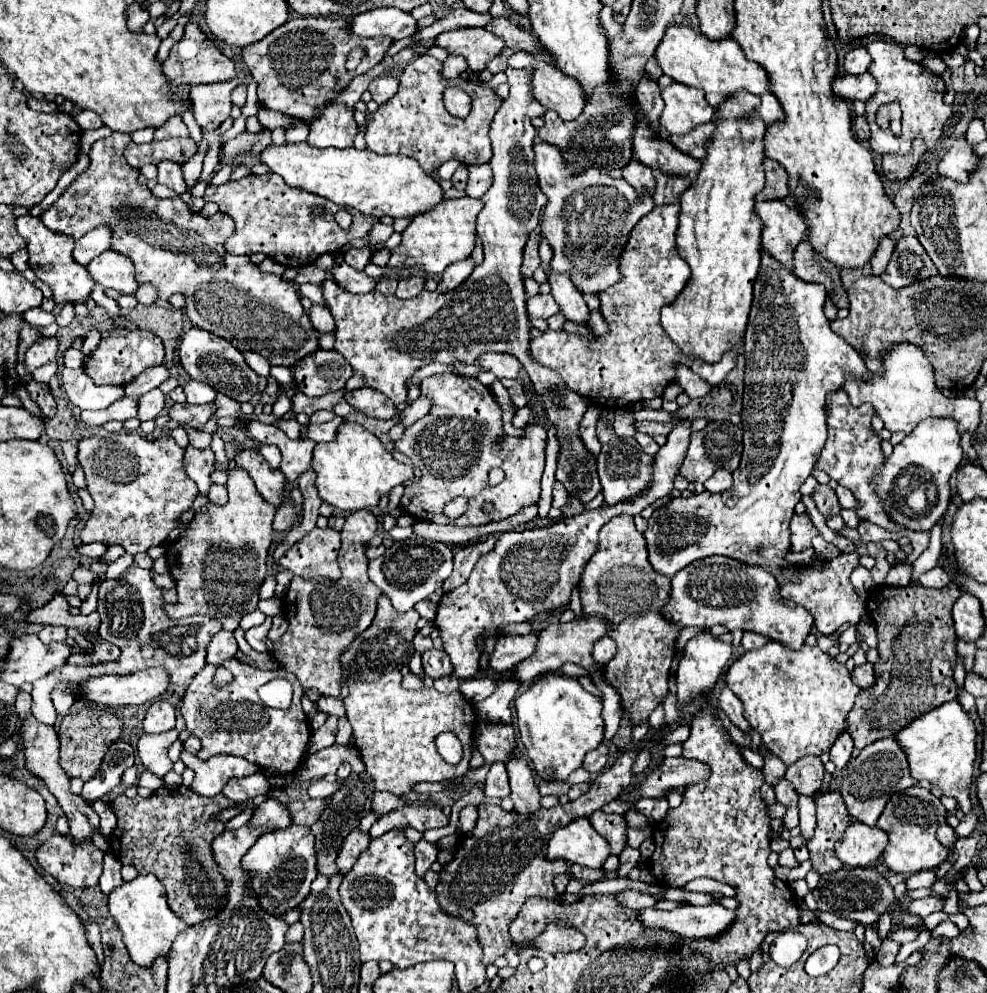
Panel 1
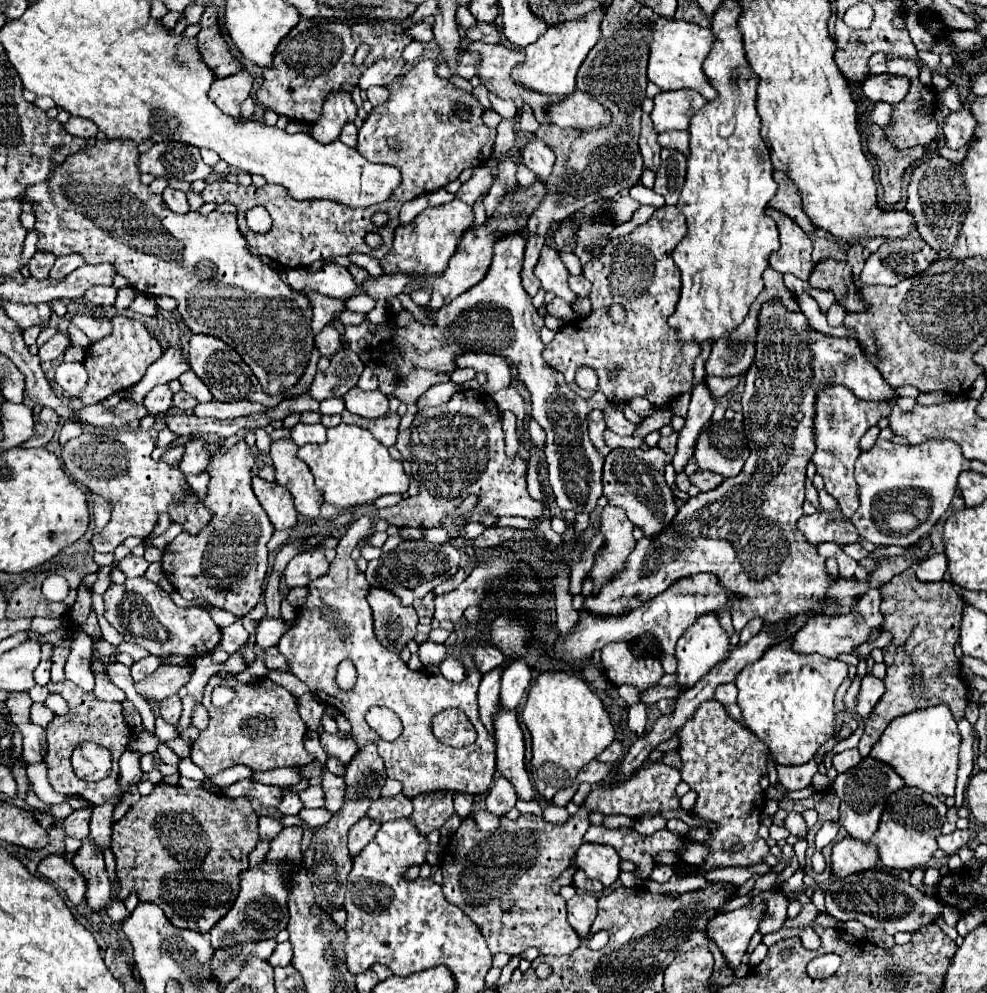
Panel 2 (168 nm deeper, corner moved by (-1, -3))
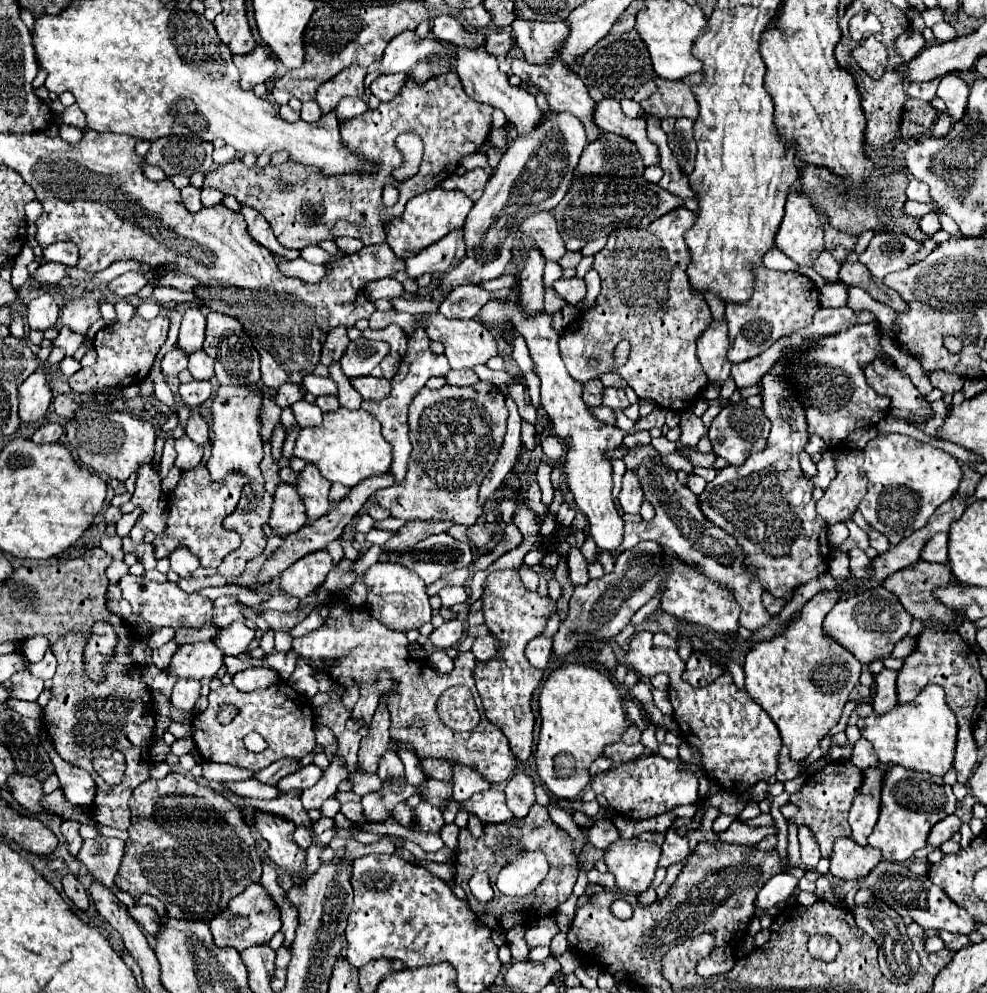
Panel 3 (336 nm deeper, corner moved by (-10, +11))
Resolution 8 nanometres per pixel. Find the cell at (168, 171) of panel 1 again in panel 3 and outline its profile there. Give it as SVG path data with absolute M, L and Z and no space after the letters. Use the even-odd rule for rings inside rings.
M186 186L186 188L182 188L182 202L184 202L186 210L190 210L190 212L200 212L200 210L202 210L200 190L194 188L194 186Z

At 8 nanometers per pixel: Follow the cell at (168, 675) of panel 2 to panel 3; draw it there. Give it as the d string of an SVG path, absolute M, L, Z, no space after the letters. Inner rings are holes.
M212 640L186 644L178 648L168 670L174 672L178 678L196 678L208 682L222 668L224 658L226 654Z

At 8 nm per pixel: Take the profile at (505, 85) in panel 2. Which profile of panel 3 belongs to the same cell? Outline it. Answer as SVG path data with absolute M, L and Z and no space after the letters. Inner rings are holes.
M514 58L514 62L512 62L512 72L514 72L516 76L520 76L524 82L530 82L530 80L532 80L530 86L536 86L536 88L546 96L546 100L548 100L548 104L550 104L552 110L556 110L556 112L570 112L570 114L578 116L580 122L582 122L584 128L586 128L586 134L588 134L588 140L590 140L590 142L596 140L596 138L602 134L602 130L594 124L594 118L592 118L594 108L596 108L596 102L594 102L592 96L588 94L588 88L586 88L584 82L580 80L580 76L574 74L572 70L564 68L564 62L558 60L554 66L544 68L544 66L530 66L524 58Z

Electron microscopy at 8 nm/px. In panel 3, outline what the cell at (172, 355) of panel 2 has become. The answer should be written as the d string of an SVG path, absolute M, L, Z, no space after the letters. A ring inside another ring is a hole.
M188 308L182 316L178 346L184 348L188 354L202 348L204 342L204 328L206 328L206 316L200 308Z

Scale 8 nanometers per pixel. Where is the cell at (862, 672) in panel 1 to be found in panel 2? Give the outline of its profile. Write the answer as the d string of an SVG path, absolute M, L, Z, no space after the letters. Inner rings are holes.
M873 674L863 676L861 692L859 692L859 700L857 700L857 714L861 718L867 718L883 692L885 692L885 686L883 686L883 682L879 678L875 678Z

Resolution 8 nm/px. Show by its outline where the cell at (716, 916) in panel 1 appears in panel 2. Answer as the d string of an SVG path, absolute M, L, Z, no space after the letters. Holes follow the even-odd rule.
M759 902L757 906L745 906L733 912L717 914L707 922L707 936L719 946L727 966L733 970L741 964L749 940L755 934L761 916L765 914L767 904Z

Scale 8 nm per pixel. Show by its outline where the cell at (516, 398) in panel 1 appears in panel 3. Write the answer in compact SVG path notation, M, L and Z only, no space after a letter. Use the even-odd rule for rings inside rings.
M524 422L522 424L522 442L524 442L526 450L534 450L534 446L536 446L534 438L536 438L536 428L530 422Z

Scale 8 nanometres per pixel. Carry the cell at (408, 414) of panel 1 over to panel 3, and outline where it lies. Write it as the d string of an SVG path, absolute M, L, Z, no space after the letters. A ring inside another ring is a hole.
M464 368L464 370L450 370L446 374L446 382L454 384L454 386L474 386L480 378L476 376L476 372L472 368Z

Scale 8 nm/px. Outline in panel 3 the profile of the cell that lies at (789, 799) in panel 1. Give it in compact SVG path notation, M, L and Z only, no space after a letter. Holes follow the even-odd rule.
M800 826L800 830L798 830L798 840L800 840L802 862L814 870L816 864L818 864L818 860L820 860L820 850L818 850L816 840L812 838L812 832L810 832L806 826Z

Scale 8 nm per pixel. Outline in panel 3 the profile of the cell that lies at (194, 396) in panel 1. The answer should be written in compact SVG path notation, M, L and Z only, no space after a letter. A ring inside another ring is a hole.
M196 350L196 354L190 356L188 370L196 380L210 380L214 376L214 362L204 354L204 350Z

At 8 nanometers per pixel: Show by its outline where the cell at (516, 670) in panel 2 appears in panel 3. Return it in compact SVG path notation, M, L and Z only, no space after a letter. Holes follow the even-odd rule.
M538 636L534 640L528 642L526 646L526 658L530 660L532 666L544 670L548 660L550 660L550 652L552 652L552 638L546 636Z

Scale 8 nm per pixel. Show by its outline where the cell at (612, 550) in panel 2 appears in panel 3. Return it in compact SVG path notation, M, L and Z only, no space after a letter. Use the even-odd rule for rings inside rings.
M626 470L624 478L622 478L622 492L620 492L618 500L620 500L620 506L622 506L624 512L630 512L630 514L638 514L640 512L640 504L644 500L644 492L642 492L640 480L636 478L634 470Z

